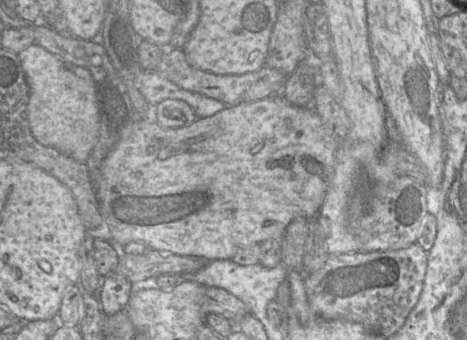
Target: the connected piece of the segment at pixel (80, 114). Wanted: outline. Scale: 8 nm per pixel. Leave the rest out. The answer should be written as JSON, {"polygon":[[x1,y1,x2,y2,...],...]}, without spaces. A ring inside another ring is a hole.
{"polygon":[[32,44,18,53,29,88,28,122,35,140,43,146,85,163,99,135,99,111,90,72]]}

